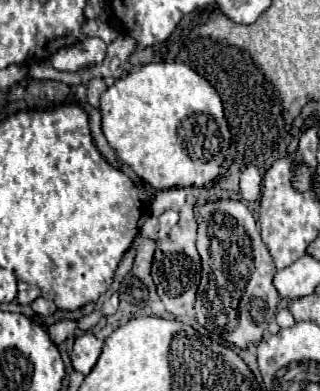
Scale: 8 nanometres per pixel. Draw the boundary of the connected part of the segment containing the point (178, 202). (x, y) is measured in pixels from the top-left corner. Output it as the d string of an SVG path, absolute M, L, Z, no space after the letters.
M168 188L168 190L160 190L156 194L156 198L152 200L152 214L160 216L166 210L180 210L186 202L186 192L184 188Z

